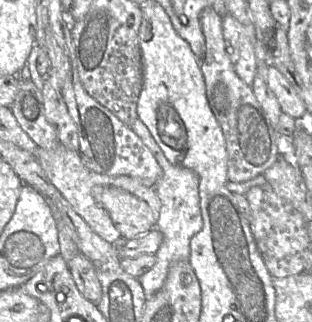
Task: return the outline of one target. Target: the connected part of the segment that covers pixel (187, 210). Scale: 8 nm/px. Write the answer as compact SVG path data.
M139 118L133 122L131 128L152 152L163 171L162 177L155 185L156 193L162 203L156 228L163 234L163 242L155 254L155 265L149 272L138 279L146 299L148 299L162 287L168 270L173 263L189 261L190 241L203 227L199 198L199 177L191 169L172 165L146 125Z

